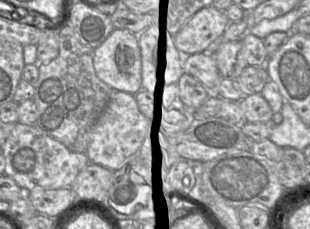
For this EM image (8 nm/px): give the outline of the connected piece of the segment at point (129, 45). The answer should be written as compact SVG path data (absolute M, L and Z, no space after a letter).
M115 29L105 42L94 50L94 68L97 76L115 91L135 95L142 89L141 51L138 34L128 29Z

